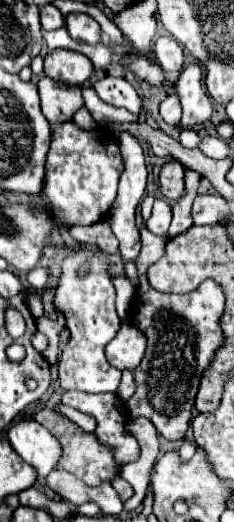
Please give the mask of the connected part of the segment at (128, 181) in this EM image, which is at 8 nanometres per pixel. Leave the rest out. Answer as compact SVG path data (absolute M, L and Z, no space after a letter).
M122 132L118 136L118 145L122 150L122 160L124 160L124 174L120 178L120 186L118 186L118 198L116 202L112 204L112 210L108 214L108 222L112 226L112 232L116 234L118 242L120 242L120 256L124 262L132 262L138 258L140 254L140 232L134 224L134 212L136 212L136 206L140 204L142 196L144 196L144 190L146 190L146 162L144 162L144 154L142 154L142 148L140 144L132 134L128 132Z

